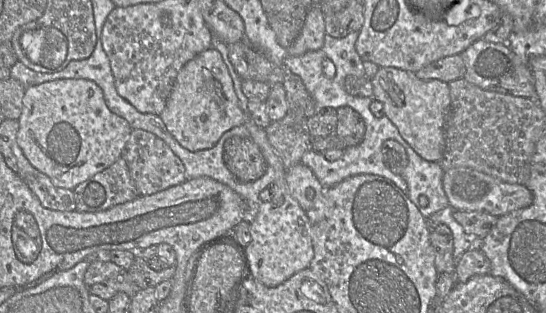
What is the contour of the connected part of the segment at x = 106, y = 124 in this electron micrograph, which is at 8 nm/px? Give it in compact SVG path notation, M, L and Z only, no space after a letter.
M81 78L79 79L56 79L56 80L51 80L51 81L41 83L38 85L27 87L25 89L25 94L23 98L23 110L22 110L22 113L18 121L20 123L20 128L17 133L17 142L19 146L21 147L24 155L29 160L29 162L36 169L43 172L47 176L49 176L55 186L71 189L72 191L77 185L89 179L93 175L108 168L118 158L120 158L129 140L130 134L132 132L130 125L124 118L110 111L110 109L108 108L105 102L104 93L101 87L92 80L81 79Z

